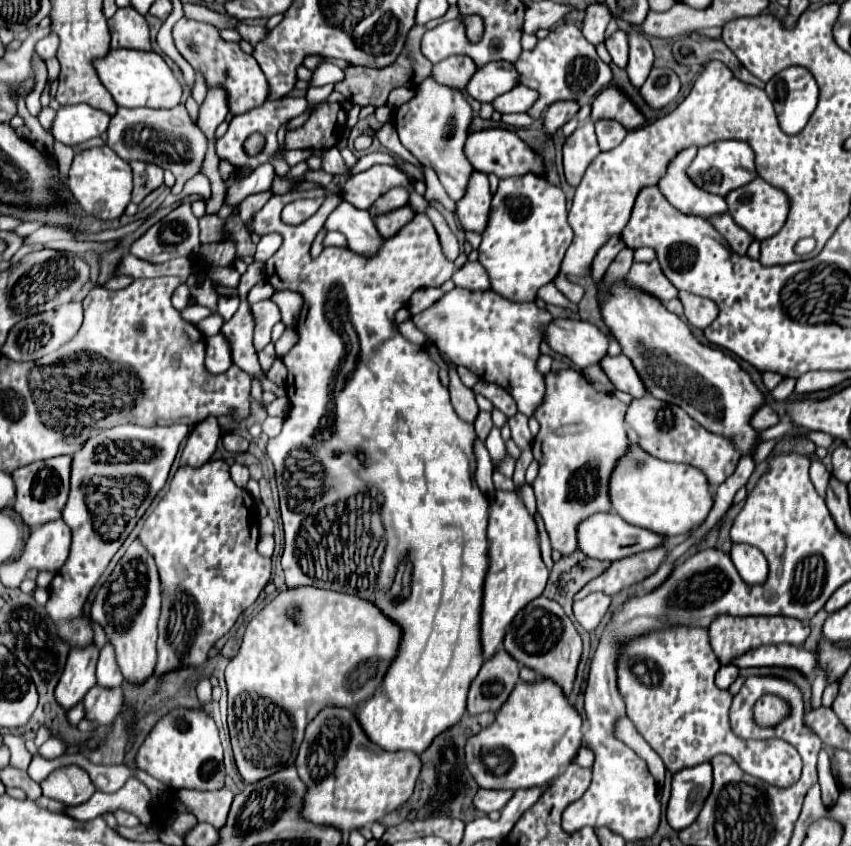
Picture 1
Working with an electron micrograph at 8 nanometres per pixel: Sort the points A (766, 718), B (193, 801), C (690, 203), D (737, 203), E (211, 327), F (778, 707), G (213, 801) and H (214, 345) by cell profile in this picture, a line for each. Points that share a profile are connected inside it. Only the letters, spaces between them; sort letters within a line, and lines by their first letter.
A F
B G
C
D
E
H

